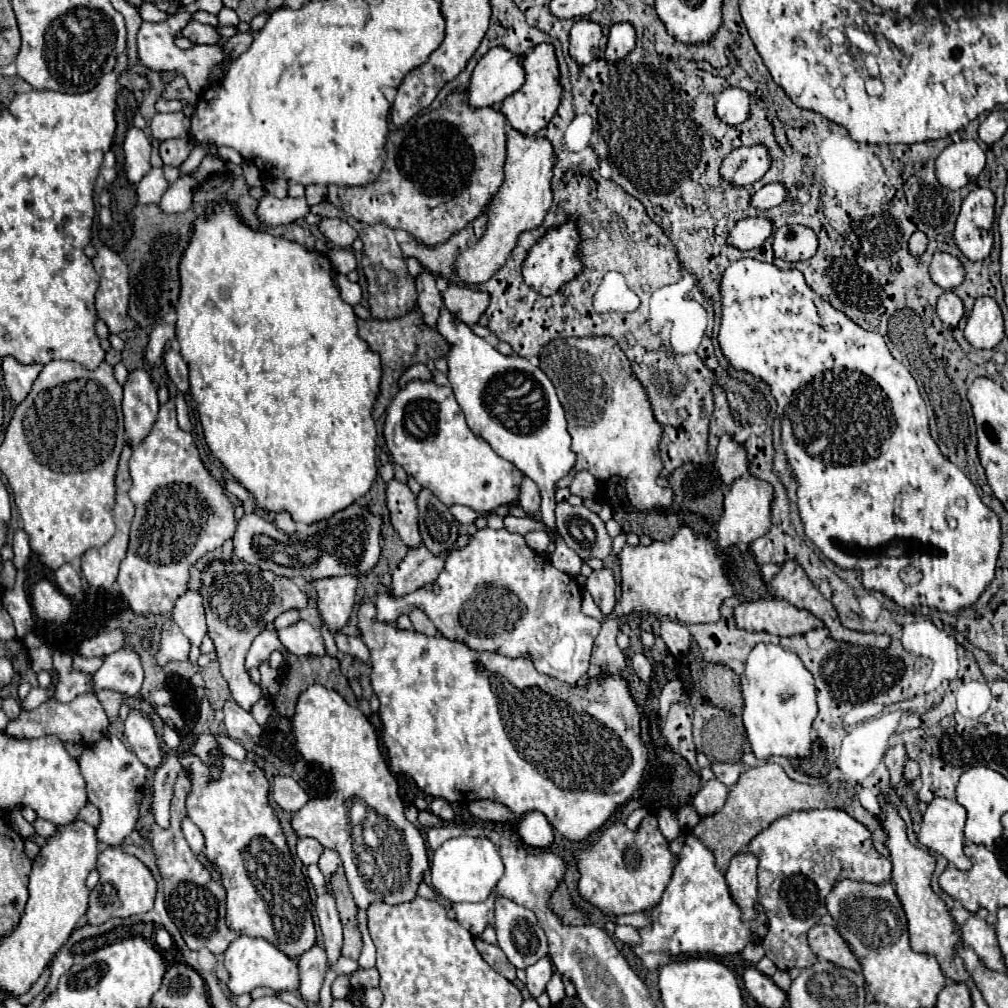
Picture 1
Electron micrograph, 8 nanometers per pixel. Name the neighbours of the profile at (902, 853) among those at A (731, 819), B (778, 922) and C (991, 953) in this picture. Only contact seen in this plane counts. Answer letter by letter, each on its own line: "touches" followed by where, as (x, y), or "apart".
A: touches (885, 837)
B: touches (891, 870)
C: touches (960, 934)

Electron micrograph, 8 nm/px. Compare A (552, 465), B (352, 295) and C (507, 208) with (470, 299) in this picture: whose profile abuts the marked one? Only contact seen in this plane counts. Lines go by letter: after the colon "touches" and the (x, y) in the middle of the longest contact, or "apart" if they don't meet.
A: touches (456, 317)
B: apart
C: touches (468, 284)

